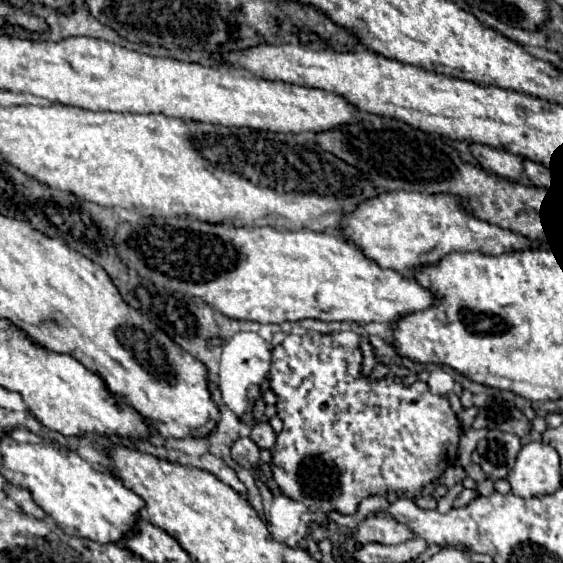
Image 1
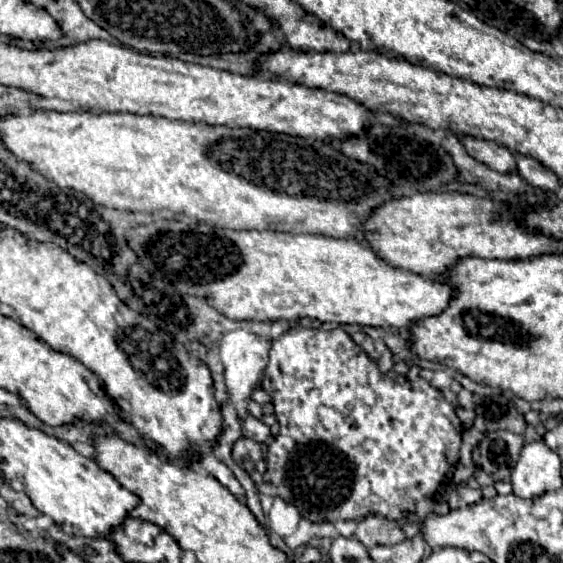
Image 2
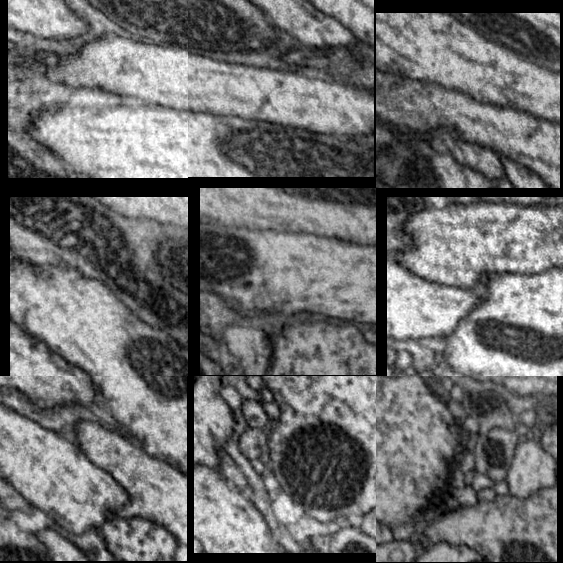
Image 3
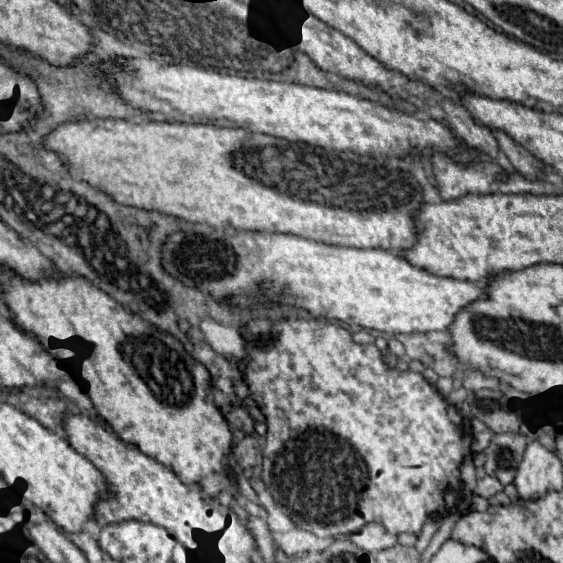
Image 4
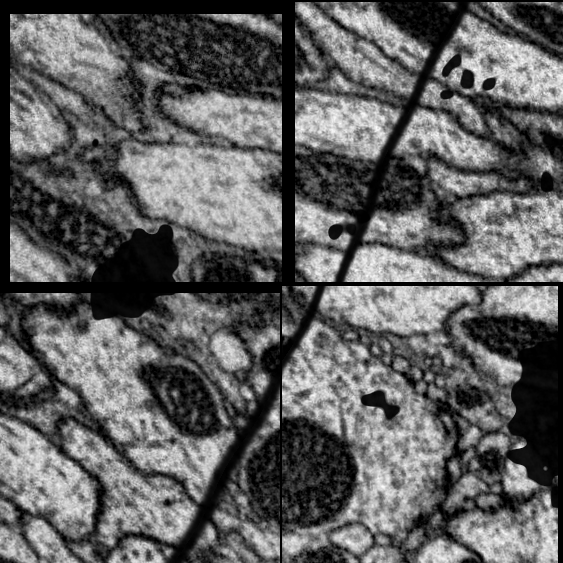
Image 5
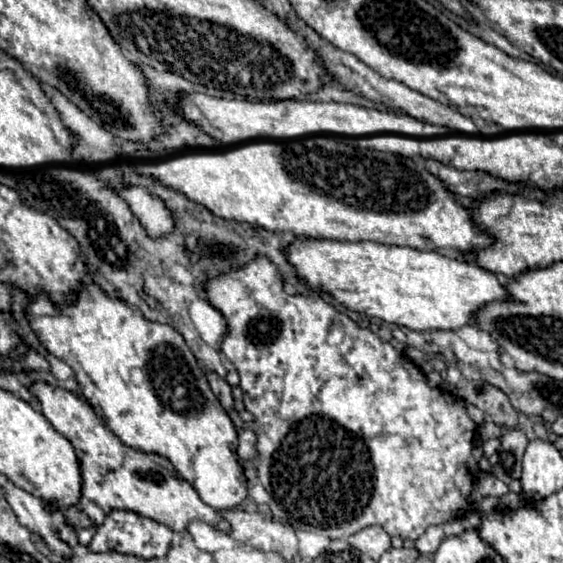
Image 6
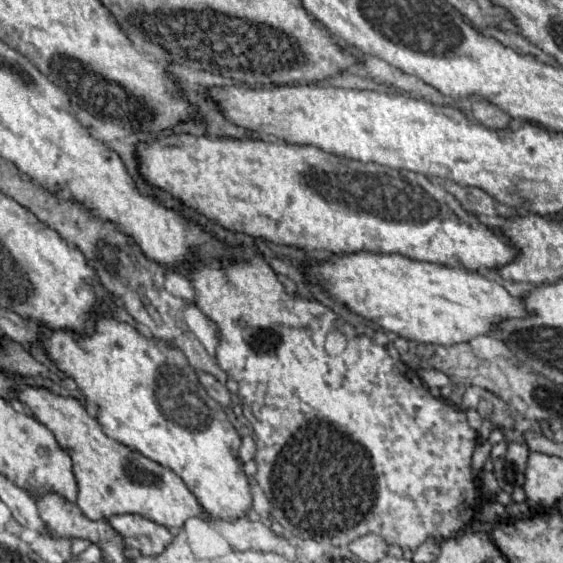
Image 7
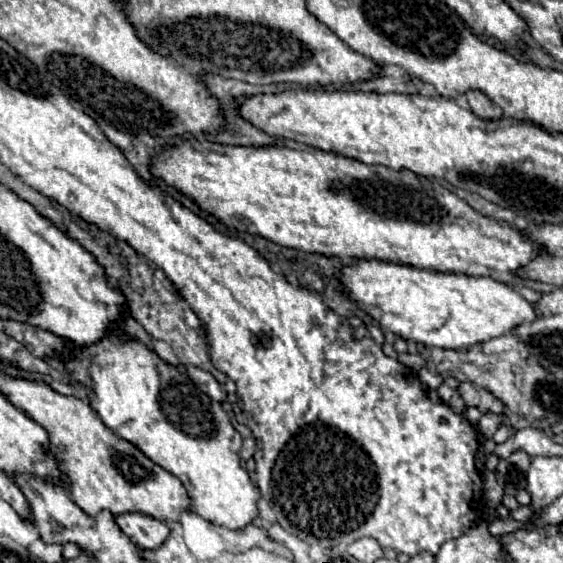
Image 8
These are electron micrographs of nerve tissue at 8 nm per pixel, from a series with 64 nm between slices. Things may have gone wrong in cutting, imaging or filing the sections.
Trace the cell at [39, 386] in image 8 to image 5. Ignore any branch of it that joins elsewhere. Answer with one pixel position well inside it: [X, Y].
[135, 503]

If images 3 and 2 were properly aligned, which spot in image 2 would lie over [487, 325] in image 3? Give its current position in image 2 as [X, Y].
[476, 317]

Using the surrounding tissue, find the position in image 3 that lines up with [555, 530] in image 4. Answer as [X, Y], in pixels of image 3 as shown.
[548, 528]

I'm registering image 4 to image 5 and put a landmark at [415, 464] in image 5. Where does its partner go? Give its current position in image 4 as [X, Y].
[433, 467]

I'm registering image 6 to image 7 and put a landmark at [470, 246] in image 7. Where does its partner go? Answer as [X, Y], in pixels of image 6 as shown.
[469, 236]

